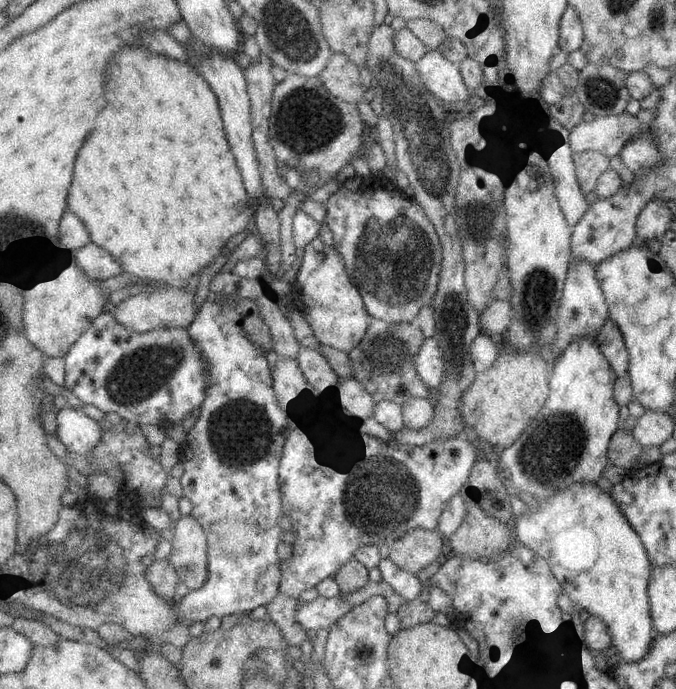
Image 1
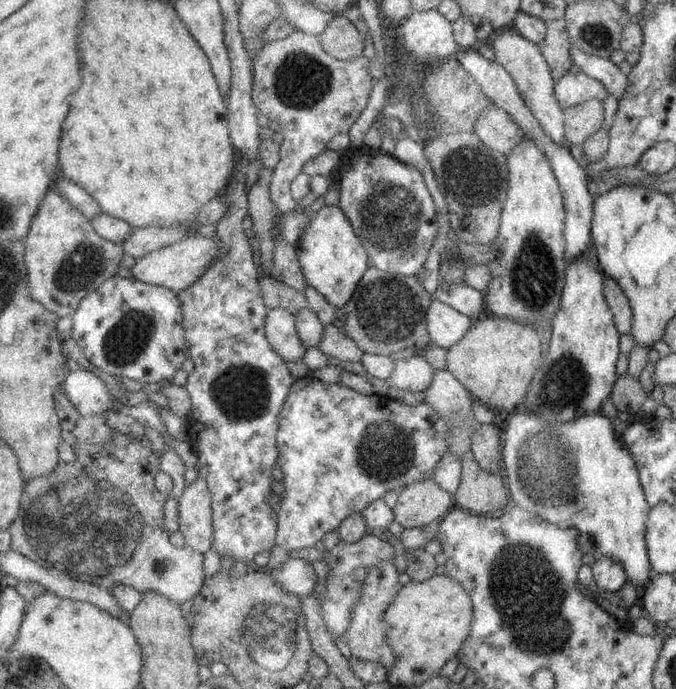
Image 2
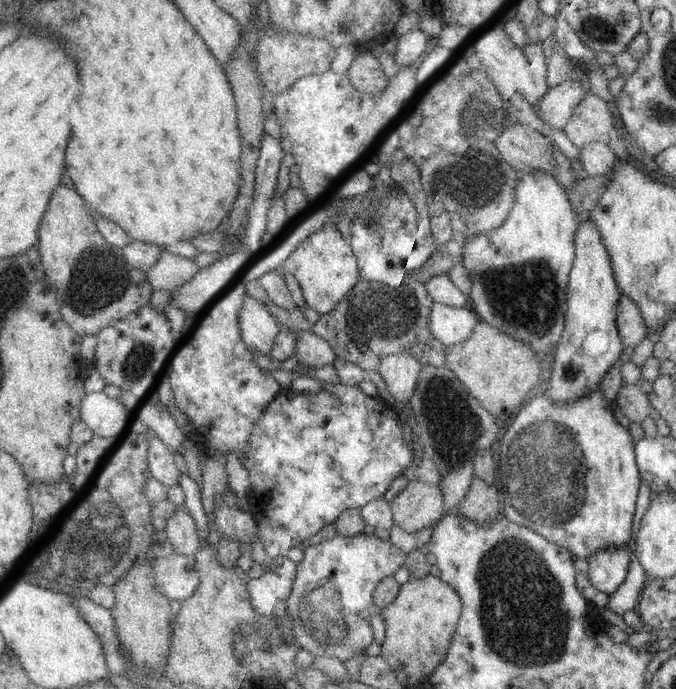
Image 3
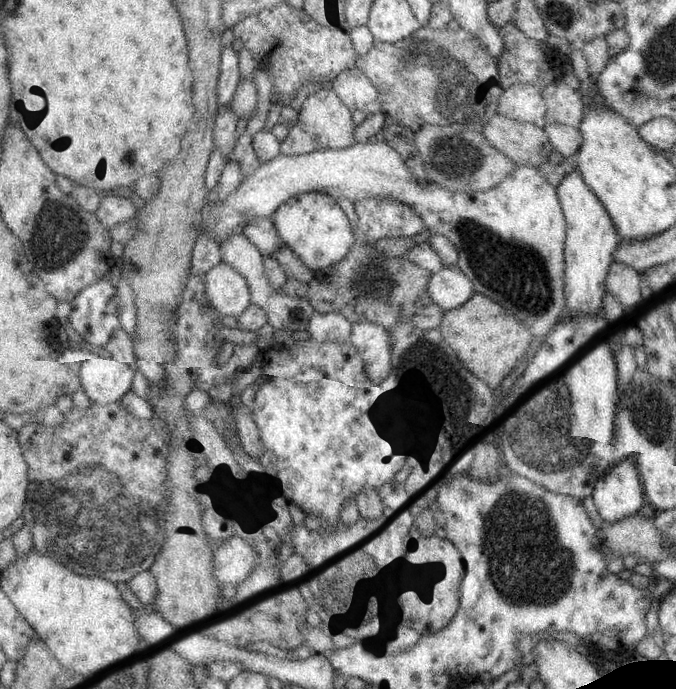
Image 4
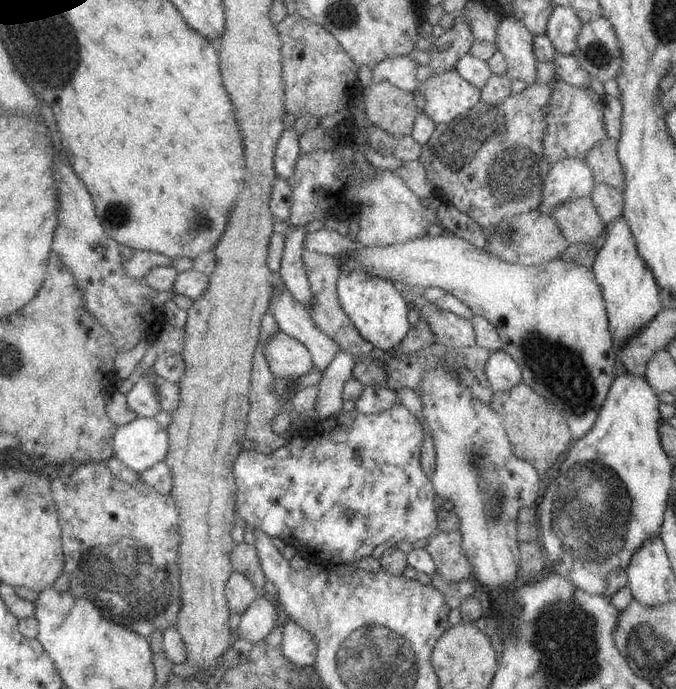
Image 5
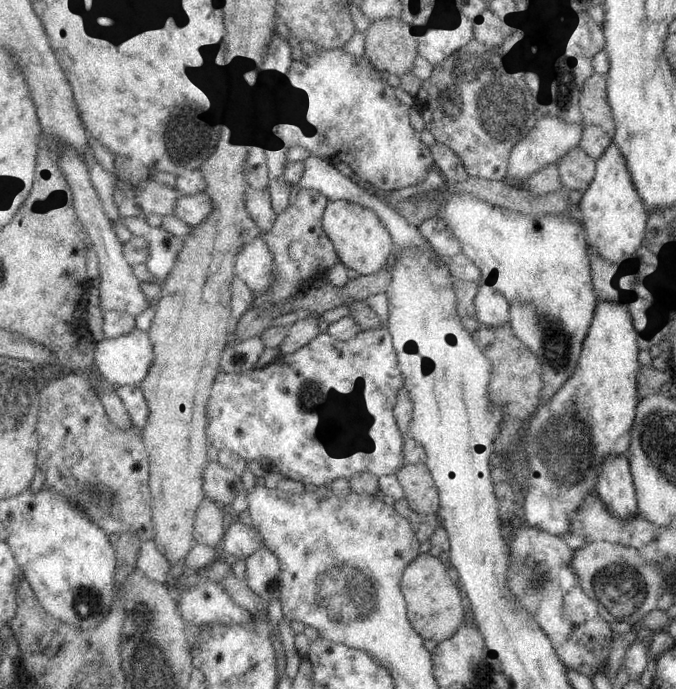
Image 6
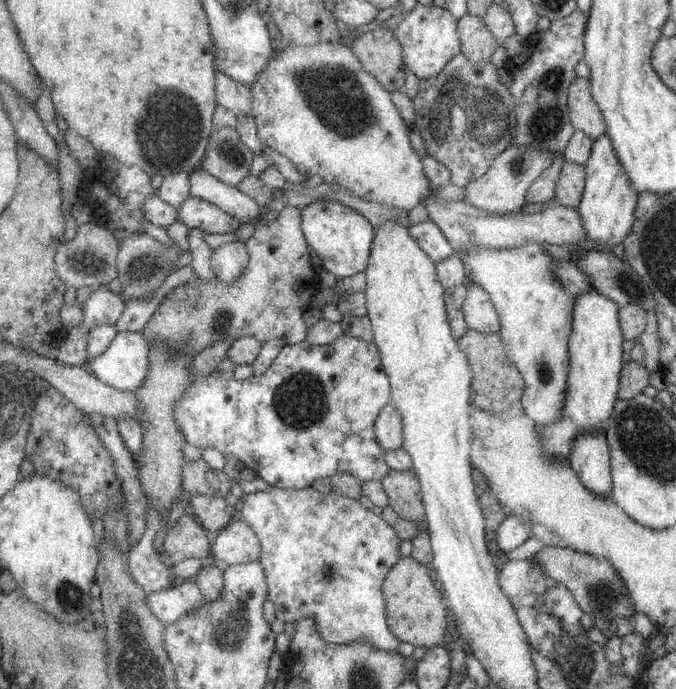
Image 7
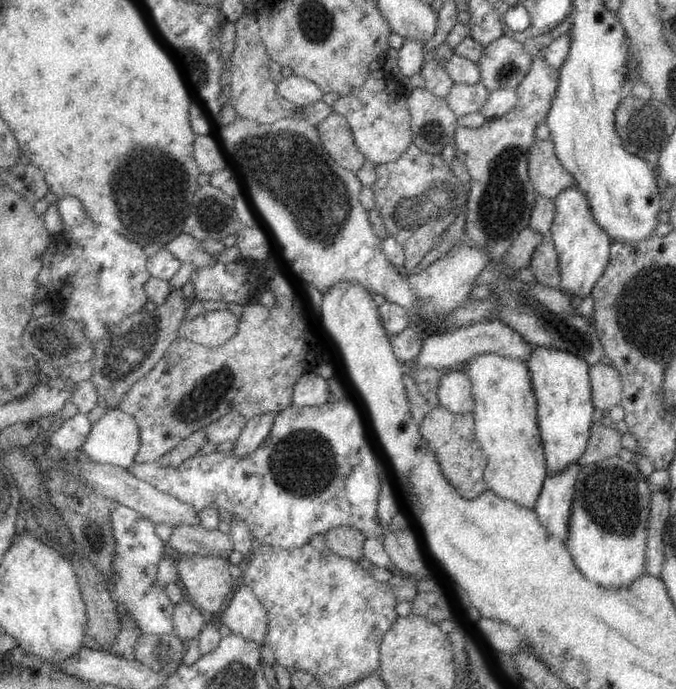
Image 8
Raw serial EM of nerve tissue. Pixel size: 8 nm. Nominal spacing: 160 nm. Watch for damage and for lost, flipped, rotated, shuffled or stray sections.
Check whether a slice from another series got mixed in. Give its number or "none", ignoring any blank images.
none

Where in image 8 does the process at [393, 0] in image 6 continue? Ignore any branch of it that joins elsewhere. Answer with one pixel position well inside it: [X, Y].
[300, 92]

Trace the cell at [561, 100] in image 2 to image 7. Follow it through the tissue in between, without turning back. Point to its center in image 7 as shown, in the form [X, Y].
[503, 189]

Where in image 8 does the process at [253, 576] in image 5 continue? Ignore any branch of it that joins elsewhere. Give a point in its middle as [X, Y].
[194, 540]

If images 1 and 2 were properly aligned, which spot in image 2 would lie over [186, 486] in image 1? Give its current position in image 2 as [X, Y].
[186, 444]

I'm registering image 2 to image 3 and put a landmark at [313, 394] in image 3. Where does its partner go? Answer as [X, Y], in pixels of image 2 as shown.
[326, 381]

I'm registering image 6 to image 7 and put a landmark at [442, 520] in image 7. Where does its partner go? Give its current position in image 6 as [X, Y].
[458, 515]

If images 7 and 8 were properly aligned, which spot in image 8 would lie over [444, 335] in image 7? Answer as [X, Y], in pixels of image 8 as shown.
[406, 412]

